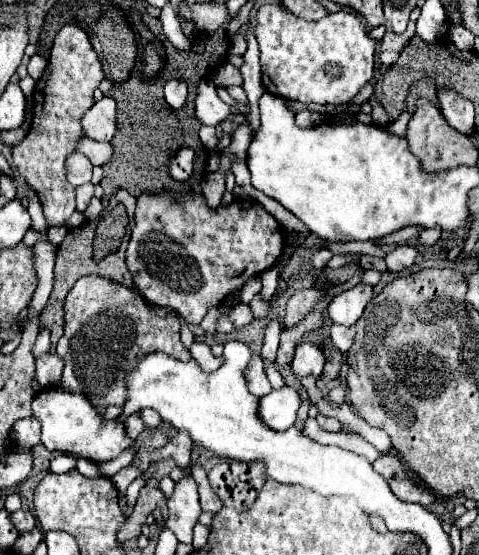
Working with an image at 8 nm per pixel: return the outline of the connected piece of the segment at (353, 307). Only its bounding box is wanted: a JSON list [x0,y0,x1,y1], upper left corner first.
[328,282,374,326]

